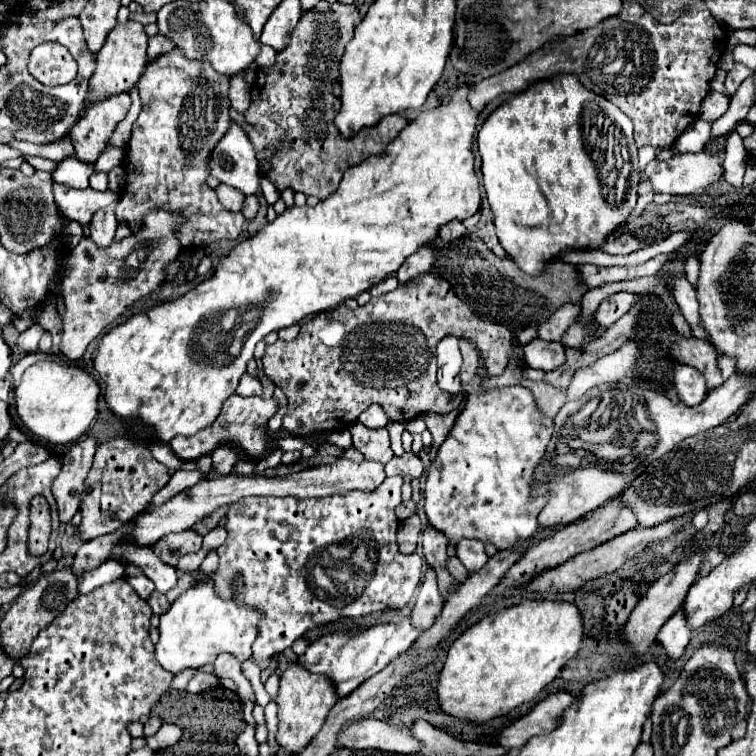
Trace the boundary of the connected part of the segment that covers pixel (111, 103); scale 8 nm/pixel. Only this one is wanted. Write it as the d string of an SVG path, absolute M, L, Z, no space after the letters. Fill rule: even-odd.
M129 94L111 96L99 104L93 104L69 132L75 146L75 158L85 164L95 164L109 144L115 126L127 116L129 106Z

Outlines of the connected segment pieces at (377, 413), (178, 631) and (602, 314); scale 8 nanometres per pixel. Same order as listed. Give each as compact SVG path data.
M371 404L371 408L367 408L367 410L359 416L359 422L361 422L363 426L367 426L367 428L377 430L377 428L385 428L389 420L387 420L385 412L383 412L377 404Z
M213 578L199 580L193 588L177 598L169 612L161 616L159 642L155 644L155 656L163 670L179 674L187 668L203 668L213 664L223 652L233 654L239 662L251 658L251 644L255 642L255 628L259 614L249 608L239 608L231 600L219 600L213 590Z
M617 292L603 300L597 310L597 320L603 328L609 328L613 322L617 322L623 314L627 314L635 304L635 294L631 292Z

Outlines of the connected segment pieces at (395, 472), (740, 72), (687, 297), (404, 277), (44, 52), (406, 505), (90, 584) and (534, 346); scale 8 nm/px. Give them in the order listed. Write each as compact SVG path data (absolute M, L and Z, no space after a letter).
M413 452L403 454L403 456L395 456L385 464L385 472L387 476L409 476L409 478L421 478L423 474L423 462L419 456L415 456Z
M735 64L733 70L727 74L727 80L725 80L725 88L729 90L729 94L733 96L733 94L737 92L739 84L741 84L745 78L749 78L751 74L753 74L751 68L747 68L747 66L743 66L743 64Z
M679 272L675 274L673 278L673 296L681 308L681 314L685 316L687 324L691 326L691 332L695 338L699 340L705 340L711 344L711 338L707 336L705 328L701 326L701 316L699 316L699 302L697 302L697 296L695 296L695 290L691 288L691 284L687 282L685 278L685 272Z
M421 248L419 252L415 252L415 256L409 256L397 272L399 284L407 284L409 280L415 280L417 276L427 274L431 270L431 260L433 258L435 256L433 256L431 248Z
M55 42L43 43L30 54L29 72L45 86L59 86L73 80L77 64L64 46Z
M405 500L405 502L401 502L399 506L397 506L397 518L399 520L407 520L409 516L413 516L417 512L417 508L415 508L415 502L413 500Z
M107 560L105 564L85 572L81 578L79 578L79 594L87 594L91 588L99 588L107 582L113 582L113 580L119 580L123 576L125 570L119 568L119 564L115 564L115 560Z
M533 340L527 346L523 346L523 354L529 368L537 368L543 372L551 372L567 362L565 346L561 342Z

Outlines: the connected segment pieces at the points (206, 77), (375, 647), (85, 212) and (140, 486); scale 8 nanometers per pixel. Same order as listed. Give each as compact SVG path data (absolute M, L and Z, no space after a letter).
M175 48L169 54L159 56L155 62L151 62L141 80L139 80L139 96L143 100L143 112L133 124L131 140L125 146L125 158L123 158L123 170L125 170L125 182L121 188L121 200L115 208L117 222L125 222L135 234L135 230L143 228L143 218L151 210L167 210L167 212L181 212L183 216L173 222L173 228L179 232L179 240L183 248L187 246L211 246L217 240L237 240L241 236L245 218L241 212L229 212L225 210L215 190L205 186L205 178L209 176L209 156L217 142L223 138L223 134L231 126L229 118L229 78L219 76L207 62L189 62L183 58L183 54Z
M405 618L399 624L379 624L359 634L327 634L307 646L305 654L299 656L299 664L311 674L327 676L335 686L335 694L345 698L373 674L381 672L391 660L407 652L417 636L419 630L411 626L411 618Z
M53 184L53 194L63 216L79 222L81 226L87 226L99 208L105 208L117 200L117 194L111 190L105 192L97 192L93 188L75 190L67 188L65 184Z
M115 438L97 446L93 468L85 478L85 490L81 494L81 526L79 534L85 542L111 534L123 524L131 522L137 514L145 512L153 500L153 496L169 482L169 468L159 464L149 448L135 444L127 438Z

